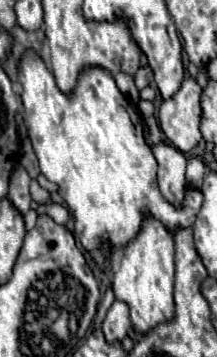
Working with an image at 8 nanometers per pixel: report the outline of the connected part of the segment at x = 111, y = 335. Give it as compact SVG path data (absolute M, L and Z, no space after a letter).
M116 299L106 313L106 319L102 323L102 331L108 341L122 341L130 327L132 327L132 321L128 315L128 305L124 301Z

